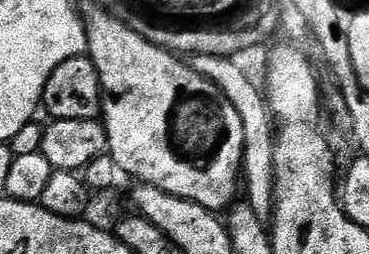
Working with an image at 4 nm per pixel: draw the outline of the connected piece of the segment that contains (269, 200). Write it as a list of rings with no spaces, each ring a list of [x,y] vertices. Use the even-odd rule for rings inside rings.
[[[193,55],[190,66],[206,81],[218,85],[221,93],[228,98],[230,105],[238,109],[238,117],[242,120],[242,141],[244,142],[244,162],[242,164],[242,183],[248,187],[246,202],[248,207],[258,213],[262,220],[271,220],[276,205],[276,178],[274,177],[274,149],[276,148],[276,131],[274,116],[268,106],[265,94],[256,89],[251,77],[244,72],[244,67],[235,58],[206,57]]]

